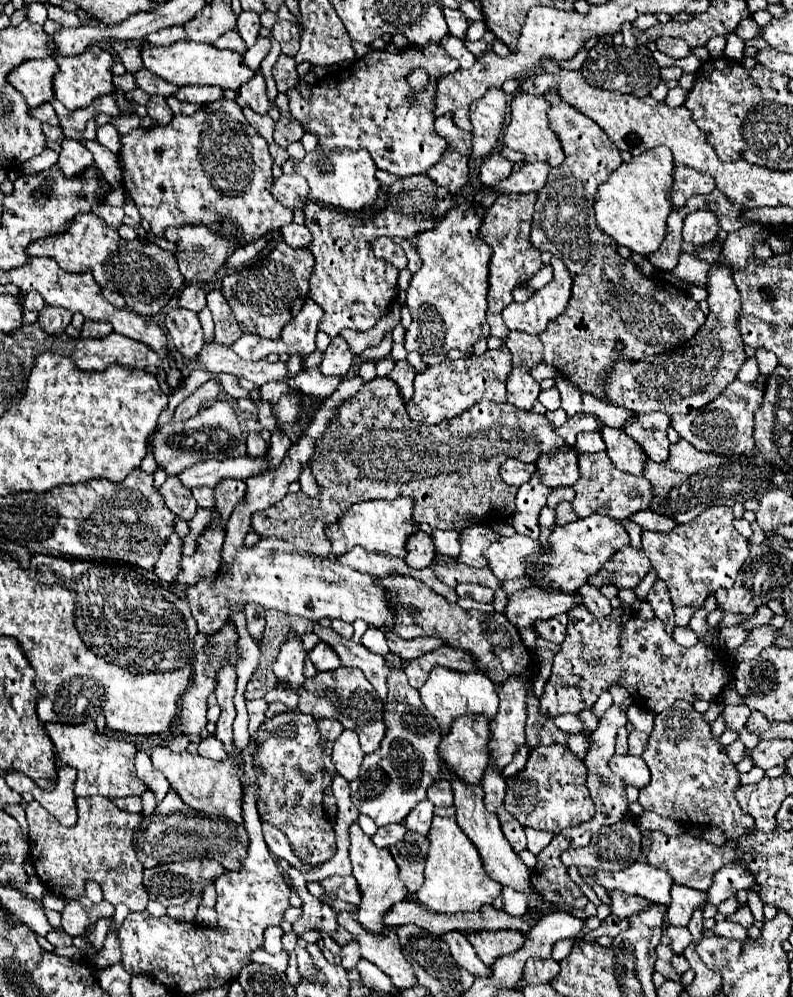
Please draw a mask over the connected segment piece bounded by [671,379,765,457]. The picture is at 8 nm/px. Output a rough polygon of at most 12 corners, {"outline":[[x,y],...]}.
{"outline":[[739,379],[705,409],[673,415],[697,451],[755,449],[753,415],[763,391]]}

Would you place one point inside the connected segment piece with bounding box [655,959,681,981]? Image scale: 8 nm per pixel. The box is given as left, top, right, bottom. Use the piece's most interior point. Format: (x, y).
(666, 969)

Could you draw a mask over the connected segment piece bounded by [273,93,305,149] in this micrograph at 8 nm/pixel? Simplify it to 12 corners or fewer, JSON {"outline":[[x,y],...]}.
{"outline":[[285,93],[277,95],[279,121],[273,139],[287,147],[303,137],[301,123],[293,119]]}

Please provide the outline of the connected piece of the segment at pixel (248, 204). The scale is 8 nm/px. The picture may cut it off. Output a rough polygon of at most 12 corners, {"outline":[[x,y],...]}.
{"outline":[[227,99],[121,135],[121,185],[163,237],[241,247],[305,225],[269,193],[267,141]]}

